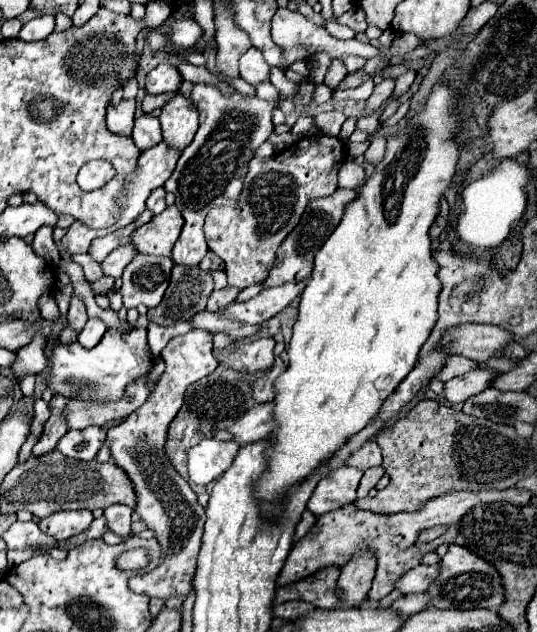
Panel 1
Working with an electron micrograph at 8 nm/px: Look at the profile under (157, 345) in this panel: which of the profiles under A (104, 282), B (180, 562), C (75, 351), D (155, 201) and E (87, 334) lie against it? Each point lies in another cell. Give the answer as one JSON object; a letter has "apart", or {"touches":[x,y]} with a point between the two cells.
{"A":"apart","B":{"touches":[171,339]},"C":{"touches":[148,345]},"D":"apart","E":"apart"}

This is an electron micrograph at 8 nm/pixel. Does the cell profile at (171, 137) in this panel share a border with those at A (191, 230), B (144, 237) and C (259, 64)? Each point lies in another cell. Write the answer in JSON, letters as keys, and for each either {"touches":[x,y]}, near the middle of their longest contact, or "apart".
{"A":{"touches":[198,116]},"B":"apart","C":"apart"}

